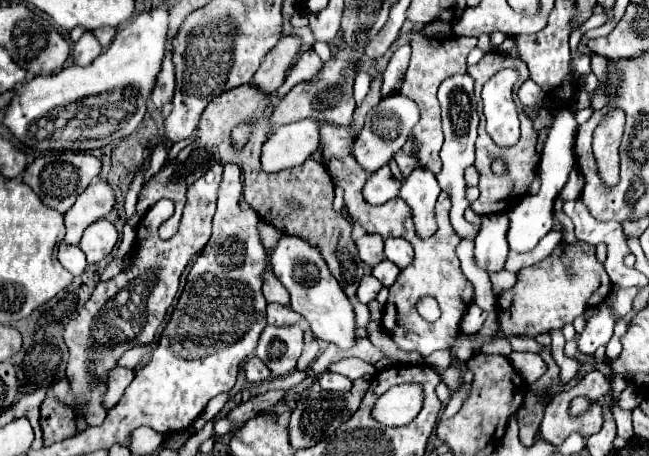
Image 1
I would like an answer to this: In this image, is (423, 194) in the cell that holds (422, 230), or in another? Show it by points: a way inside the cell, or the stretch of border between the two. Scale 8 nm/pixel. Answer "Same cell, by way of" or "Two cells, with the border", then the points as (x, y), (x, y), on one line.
Same cell, by way of (421, 210)

